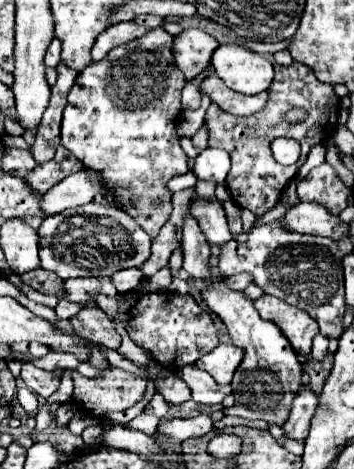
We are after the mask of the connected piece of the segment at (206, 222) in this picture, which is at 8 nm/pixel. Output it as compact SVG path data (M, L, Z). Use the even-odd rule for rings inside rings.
M192 198L190 200L190 214L198 218L200 230L204 232L206 240L210 246L220 246L228 240L232 240L232 234L226 224L226 214L224 208L218 200L206 200L206 198Z

